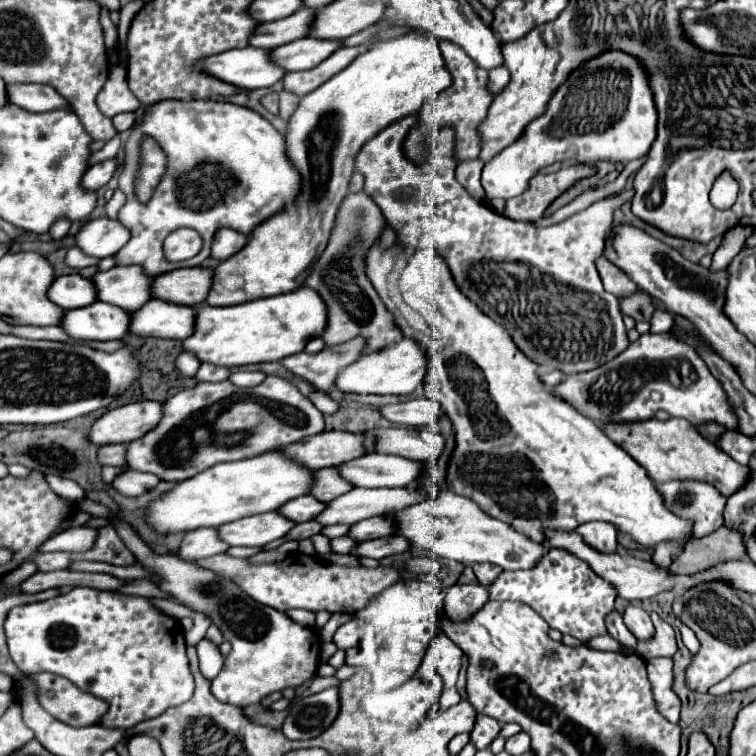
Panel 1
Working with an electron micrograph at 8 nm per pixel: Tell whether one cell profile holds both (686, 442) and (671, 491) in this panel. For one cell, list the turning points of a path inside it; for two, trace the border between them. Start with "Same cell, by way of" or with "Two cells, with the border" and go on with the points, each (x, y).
Two cells, with the border (655, 485), (670, 482), (672, 479), (698, 479), (699, 482), (713, 484), (723, 496), (728, 497)

